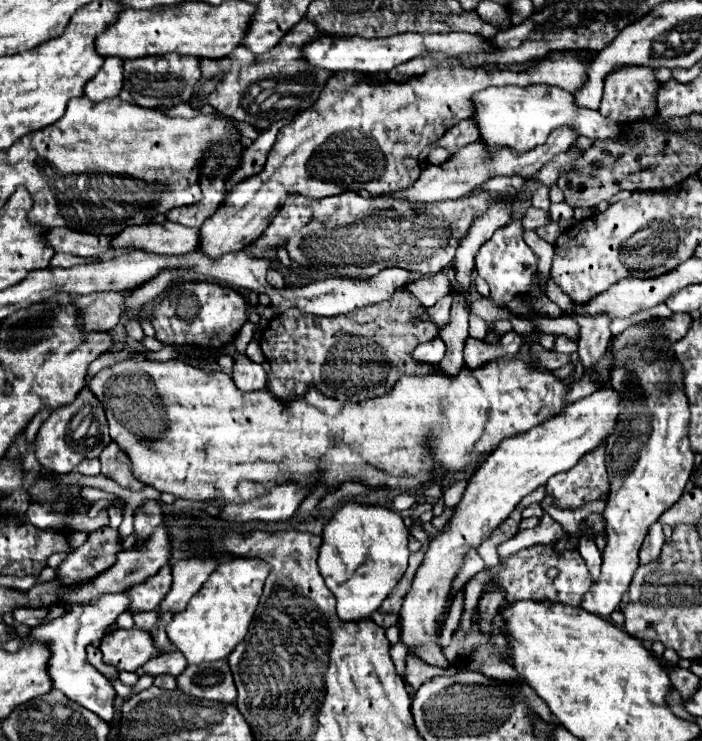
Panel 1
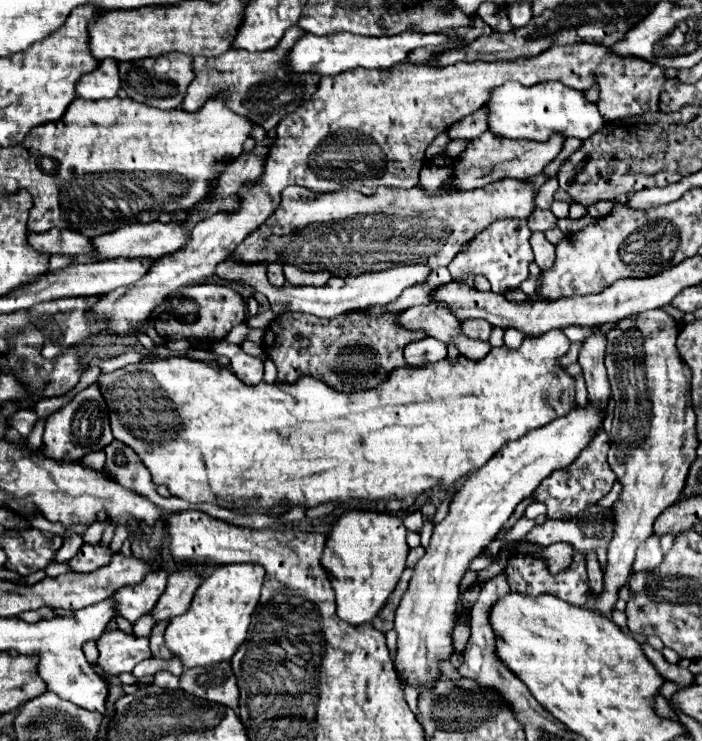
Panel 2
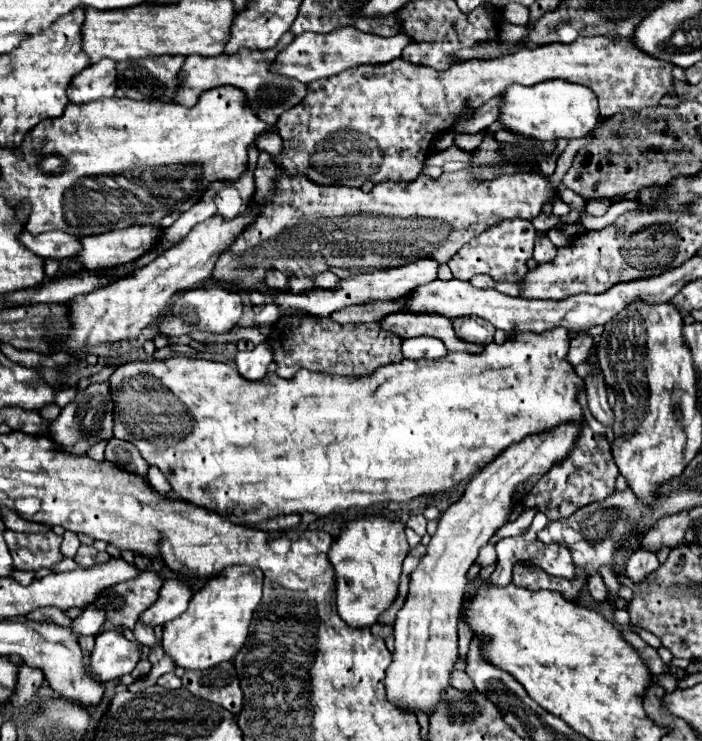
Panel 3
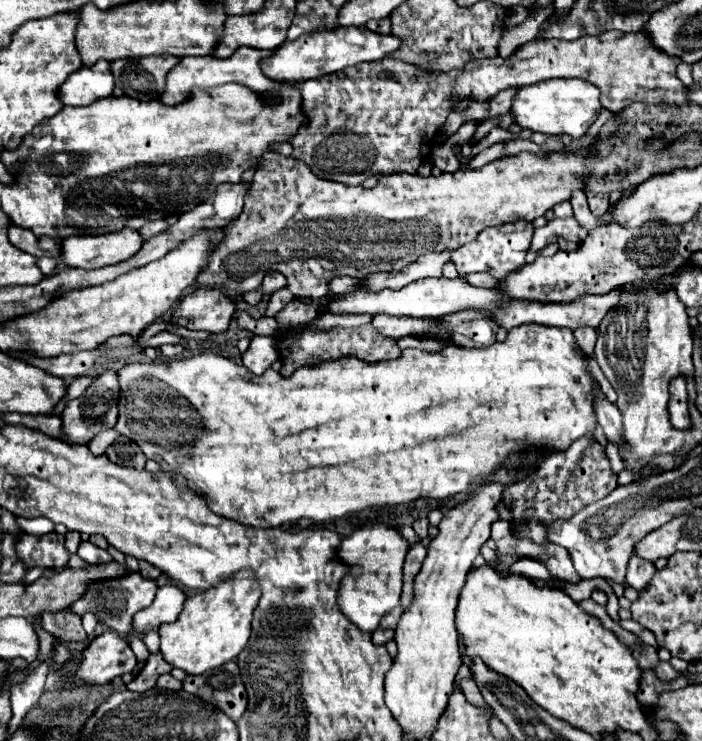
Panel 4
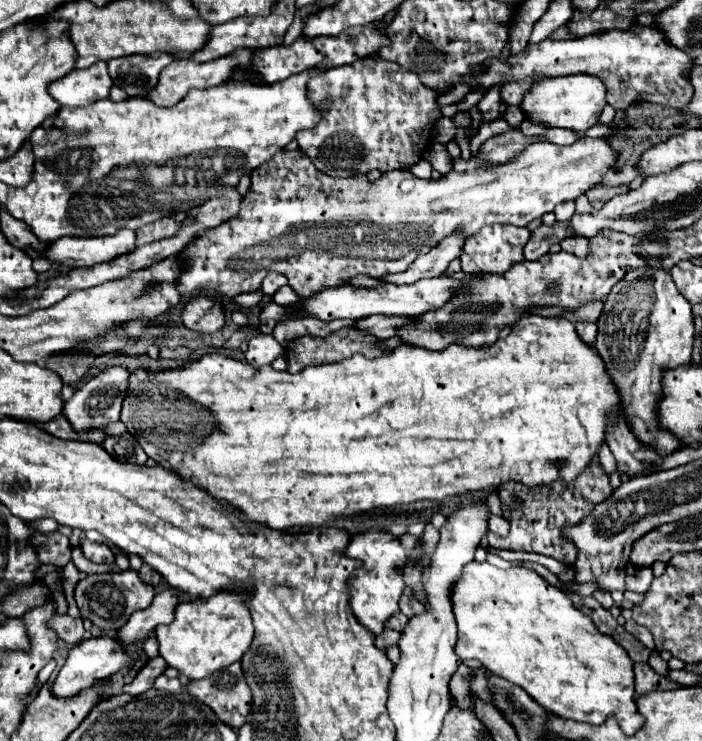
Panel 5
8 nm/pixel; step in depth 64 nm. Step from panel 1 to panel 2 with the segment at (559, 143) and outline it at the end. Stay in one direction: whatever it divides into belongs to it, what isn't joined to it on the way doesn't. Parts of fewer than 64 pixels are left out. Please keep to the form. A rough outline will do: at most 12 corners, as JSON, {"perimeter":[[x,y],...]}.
{"perimeter":[[486,130],[448,166],[424,164],[428,196],[530,180],[566,136],[500,140]]}

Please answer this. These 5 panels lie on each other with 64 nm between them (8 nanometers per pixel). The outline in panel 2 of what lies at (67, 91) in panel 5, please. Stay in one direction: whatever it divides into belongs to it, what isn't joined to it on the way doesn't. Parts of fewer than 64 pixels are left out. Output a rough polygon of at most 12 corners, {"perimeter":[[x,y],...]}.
{"perimeter":[[118,62],[100,66],[76,84],[78,98],[114,98],[120,88]]}

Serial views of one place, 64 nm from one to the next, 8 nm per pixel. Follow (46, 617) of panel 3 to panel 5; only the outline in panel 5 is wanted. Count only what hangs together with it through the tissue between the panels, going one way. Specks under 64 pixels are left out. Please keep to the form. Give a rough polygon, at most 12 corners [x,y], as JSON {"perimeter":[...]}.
{"perimeter":[[56,614],[50,622],[58,638],[78,644],[84,638],[82,618]]}

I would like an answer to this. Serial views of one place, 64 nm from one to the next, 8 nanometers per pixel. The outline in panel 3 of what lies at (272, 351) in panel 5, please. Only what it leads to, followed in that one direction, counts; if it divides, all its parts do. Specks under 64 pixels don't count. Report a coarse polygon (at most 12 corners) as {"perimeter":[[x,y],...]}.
{"perimeter":[[264,342],[252,352],[236,352],[240,376],[260,380],[272,362],[272,350]]}

